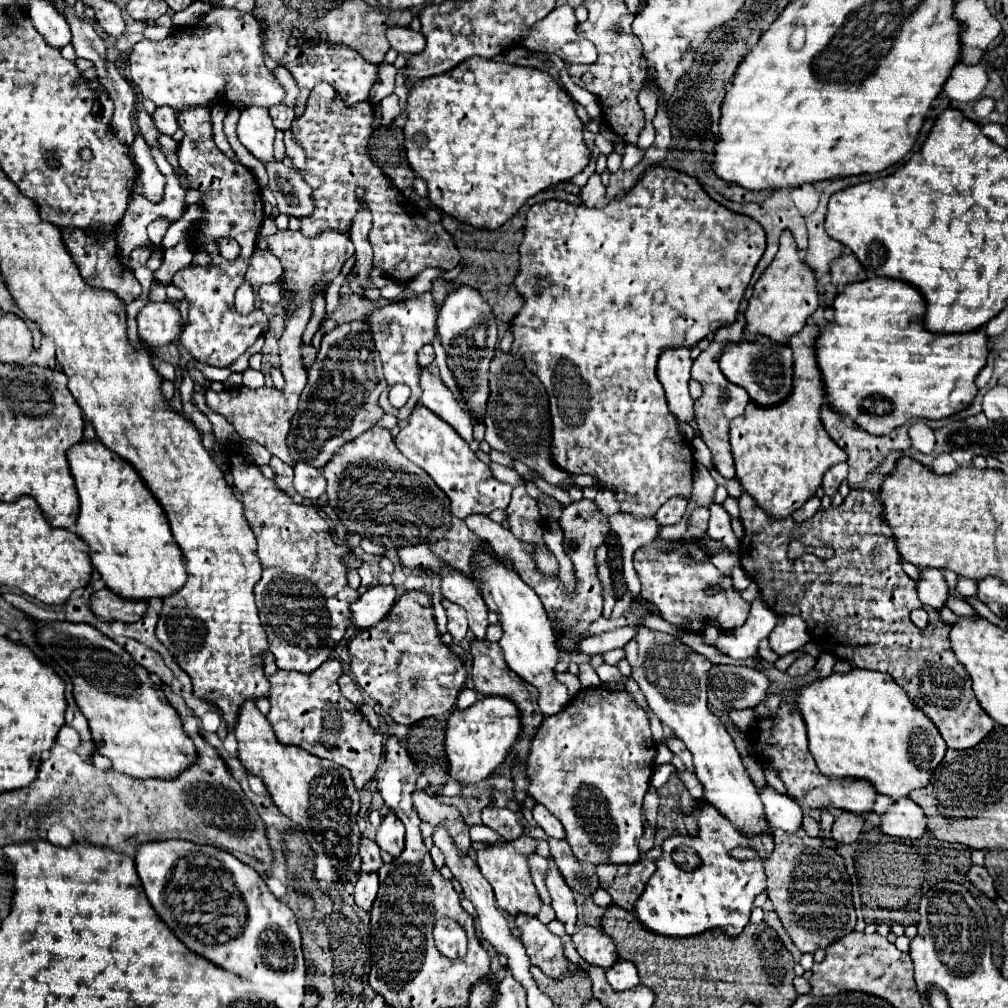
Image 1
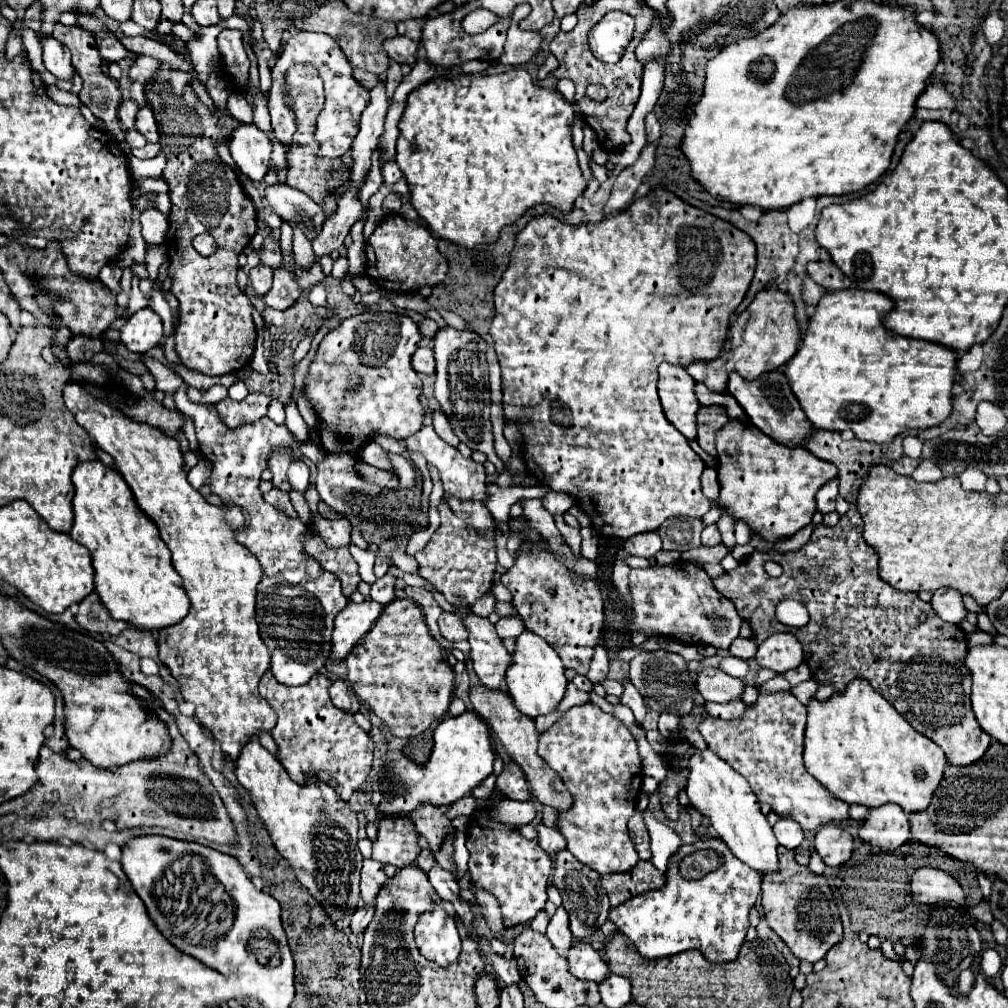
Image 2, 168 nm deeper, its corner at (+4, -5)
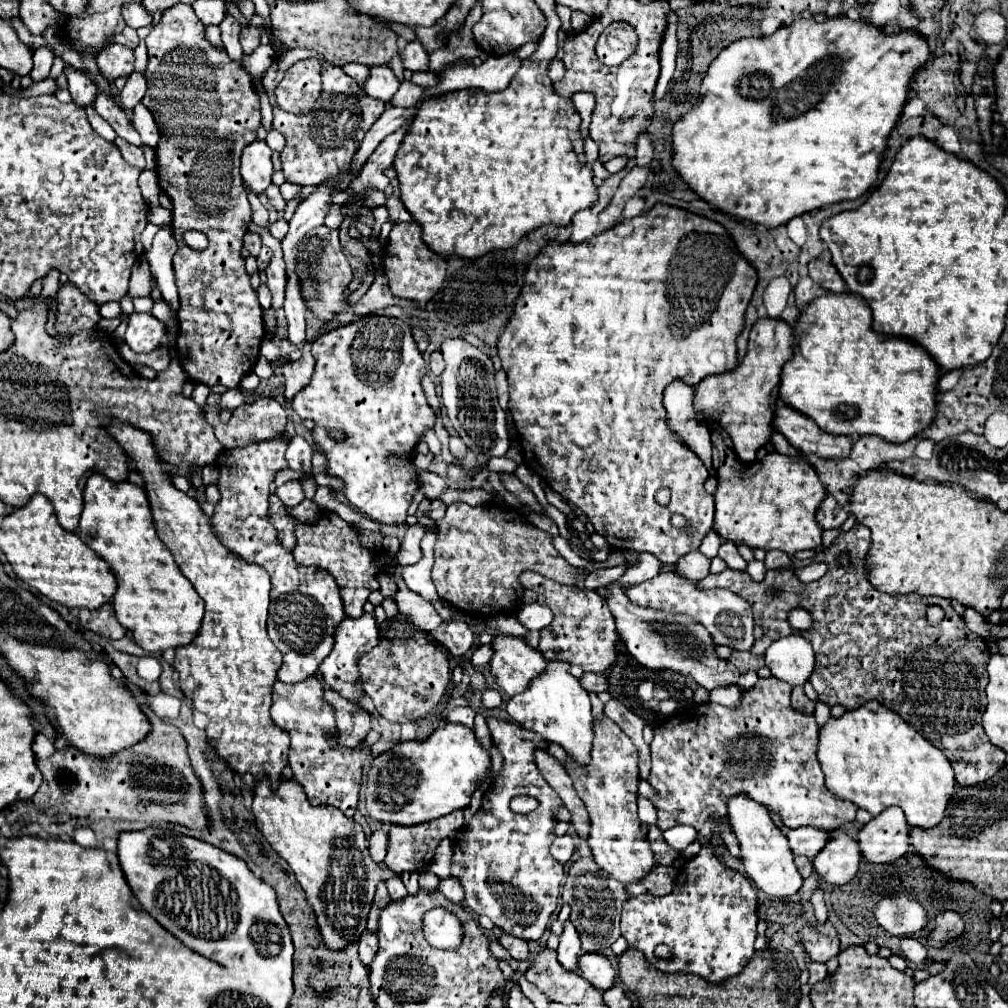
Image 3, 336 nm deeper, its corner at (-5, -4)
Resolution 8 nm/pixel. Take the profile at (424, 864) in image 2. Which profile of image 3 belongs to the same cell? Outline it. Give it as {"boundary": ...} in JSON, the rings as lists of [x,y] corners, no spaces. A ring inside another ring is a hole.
{"boundary":[[[424,872],[420,874],[418,883],[419,887],[421,889],[424,889],[425,891],[428,891],[428,893],[431,893],[432,891],[435,891],[438,889],[438,884],[440,882],[440,879],[432,874],[431,872]]]}

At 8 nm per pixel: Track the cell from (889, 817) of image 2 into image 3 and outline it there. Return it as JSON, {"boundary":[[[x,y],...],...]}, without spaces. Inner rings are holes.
{"boundary":[[[898,807],[884,809],[858,833],[862,855],[872,863],[892,863],[910,851],[910,825]]]}

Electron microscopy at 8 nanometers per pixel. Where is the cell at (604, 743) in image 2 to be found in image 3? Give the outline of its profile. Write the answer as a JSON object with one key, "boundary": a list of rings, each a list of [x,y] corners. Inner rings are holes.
{"boundary":[[[606,715],[594,721],[594,745],[588,765],[574,765],[572,757],[566,757],[564,769],[570,773],[578,797],[586,803],[590,813],[588,845],[598,867],[622,883],[642,879],[654,865],[654,853],[646,841],[640,839],[640,819],[636,813],[638,797],[638,751],[630,737]]]}

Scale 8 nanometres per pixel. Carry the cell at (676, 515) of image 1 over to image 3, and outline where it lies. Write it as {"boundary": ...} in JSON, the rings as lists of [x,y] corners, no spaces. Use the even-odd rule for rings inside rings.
{"boundary":[[[638,553],[638,561],[636,565],[632,565],[620,579],[618,583],[628,589],[630,585],[636,585],[636,583],[642,583],[642,581],[648,581],[650,577],[656,577],[660,573],[660,567],[662,563],[652,555],[652,553]]]}

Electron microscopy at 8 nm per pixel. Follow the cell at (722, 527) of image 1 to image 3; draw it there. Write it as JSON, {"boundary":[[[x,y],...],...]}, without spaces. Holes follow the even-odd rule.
{"boundary":[[[724,541],[718,549],[718,557],[722,557],[730,569],[736,569],[736,571],[742,571],[746,569],[746,561],[740,557],[740,553],[736,551],[736,545],[730,545],[730,541]]]}

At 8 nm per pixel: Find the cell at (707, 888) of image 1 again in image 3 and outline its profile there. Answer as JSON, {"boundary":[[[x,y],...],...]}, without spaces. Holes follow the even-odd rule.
{"boundary":[[[706,845],[700,853],[688,859],[680,869],[680,879],[670,895],[664,897],[650,897],[638,895],[626,901],[622,907],[622,921],[620,929],[622,935],[628,939],[630,947],[636,947],[644,953],[644,957],[664,973],[696,973],[706,977],[712,983],[720,983],[732,975],[738,975],[744,965],[754,955],[754,941],[756,941],[756,925],[758,925],[758,889],[750,885],[748,877],[726,867]],[[658,945],[666,945],[672,951],[672,959],[656,957],[654,949]]]}

